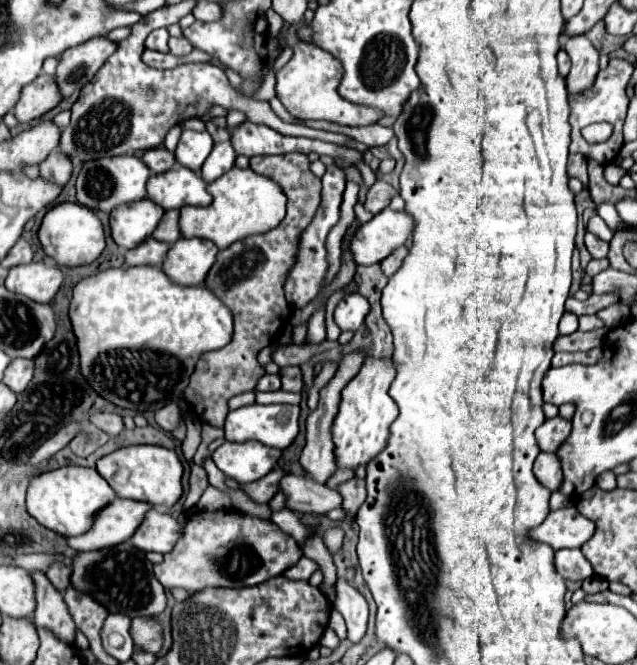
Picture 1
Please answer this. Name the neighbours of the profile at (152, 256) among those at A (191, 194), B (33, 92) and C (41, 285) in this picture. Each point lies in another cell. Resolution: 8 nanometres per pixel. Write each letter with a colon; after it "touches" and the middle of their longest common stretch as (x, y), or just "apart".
A: apart
B: apart
C: apart

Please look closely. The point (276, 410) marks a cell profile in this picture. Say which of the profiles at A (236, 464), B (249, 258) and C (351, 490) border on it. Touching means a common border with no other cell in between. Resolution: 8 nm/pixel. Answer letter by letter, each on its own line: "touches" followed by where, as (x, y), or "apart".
A: touches (257, 441)
B: touches (225, 418)
C: apart

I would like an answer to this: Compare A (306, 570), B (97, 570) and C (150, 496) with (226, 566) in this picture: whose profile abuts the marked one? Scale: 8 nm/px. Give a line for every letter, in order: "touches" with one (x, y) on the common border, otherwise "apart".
A: touches (291, 565)
B: touches (157, 578)
C: apart

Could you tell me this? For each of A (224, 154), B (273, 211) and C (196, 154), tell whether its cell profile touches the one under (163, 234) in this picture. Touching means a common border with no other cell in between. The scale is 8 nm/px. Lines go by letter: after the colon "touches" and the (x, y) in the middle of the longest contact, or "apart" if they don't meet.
A: apart
B: touches (179, 223)
C: apart

